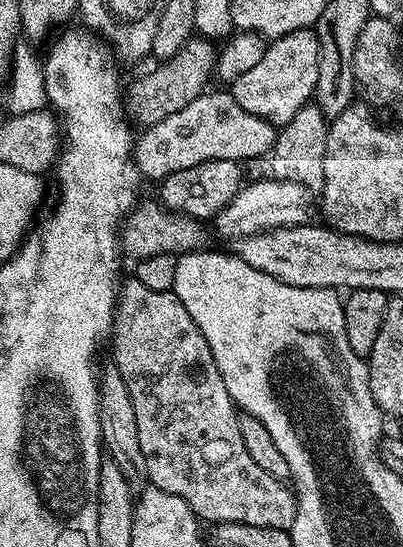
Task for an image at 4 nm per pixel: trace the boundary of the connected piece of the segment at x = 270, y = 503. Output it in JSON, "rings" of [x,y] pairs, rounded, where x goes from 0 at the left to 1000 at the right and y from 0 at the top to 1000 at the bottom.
{"rings":[[[320,510],[310,521],[305,516],[288,554],[288,585],[278,590],[273,638],[275,631],[280,653],[275,653],[275,658],[283,662],[288,676],[298,680],[298,691],[313,700],[313,715],[323,715],[323,737],[333,737],[333,768],[342,771],[342,812],[352,817],[352,834],[362,837],[362,861],[367,863],[370,881],[385,892],[422,898],[422,905],[442,905],[452,912],[462,912],[462,920],[479,931],[499,954],[600,956],[620,963],[722,969],[734,947],[732,899],[702,878],[663,867],[648,854],[640,854],[640,848],[630,846],[618,826],[610,824],[593,792],[596,764],[591,750],[576,733],[571,715],[561,715],[561,700],[551,700],[551,686],[531,664],[521,627],[511,627],[511,612],[501,612],[501,605],[491,605],[481,583],[471,583],[471,569],[462,569],[462,561],[452,561],[452,554],[442,548],[437,537],[424,532],[412,536],[372,532],[372,525],[360,525],[350,514],[335,510]]]}

